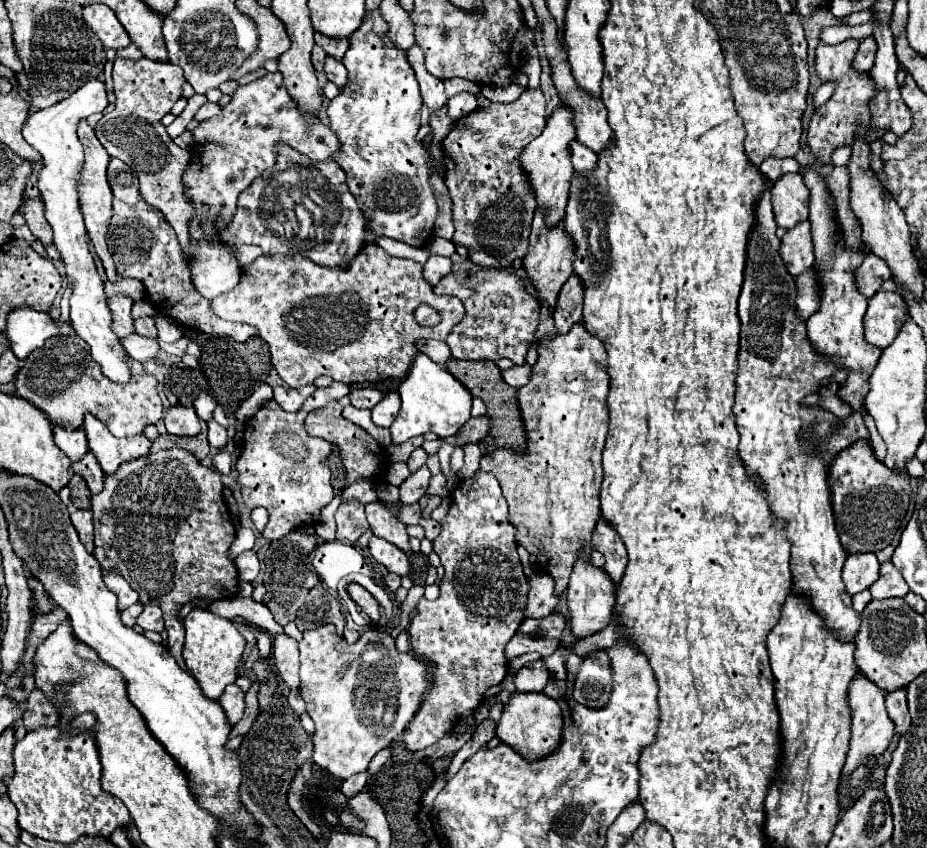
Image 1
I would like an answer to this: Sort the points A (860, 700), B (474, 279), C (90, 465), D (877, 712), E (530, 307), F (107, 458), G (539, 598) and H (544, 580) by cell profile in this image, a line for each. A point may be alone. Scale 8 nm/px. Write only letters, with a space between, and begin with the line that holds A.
A D
B E
C
F
G H

